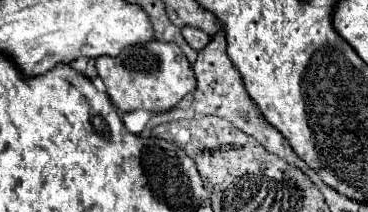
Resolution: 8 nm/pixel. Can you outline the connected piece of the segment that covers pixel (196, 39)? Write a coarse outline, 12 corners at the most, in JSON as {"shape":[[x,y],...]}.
{"shape":[[181,27],[185,41],[195,51],[209,43],[209,35],[197,27]]}

